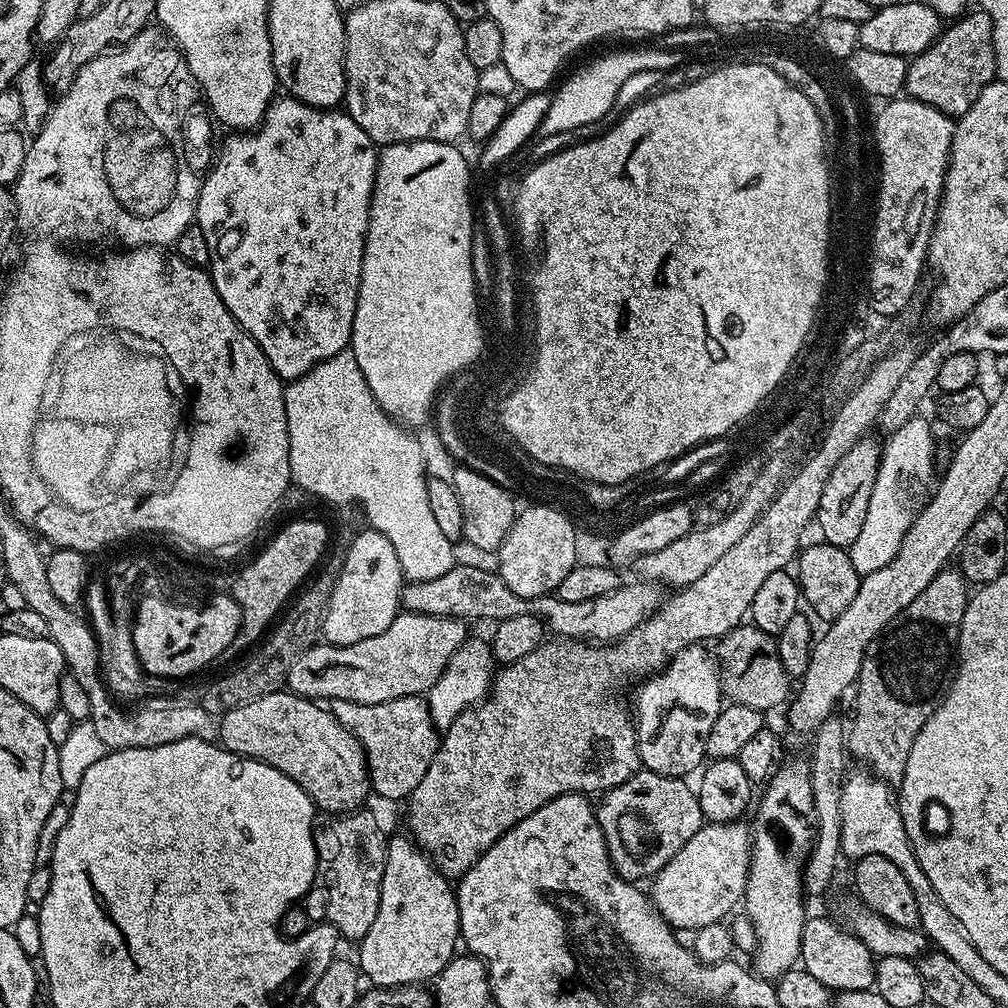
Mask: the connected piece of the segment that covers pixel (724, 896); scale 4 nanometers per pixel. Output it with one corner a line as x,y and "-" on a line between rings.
706,822
703,824
698,830
698,834
694,834
694,838
690,838
690,842
686,842
686,846
682,846
682,850
678,850
678,854
674,854
674,858
670,858
670,862
666,862
663,870
657,872
654,877
654,883
656,883
654,903
660,910
661,918
676,930
681,930
680,928
695,930
702,926
721,923
725,919
724,915
735,904
739,905
743,901
751,857
752,834
747,823
714,824

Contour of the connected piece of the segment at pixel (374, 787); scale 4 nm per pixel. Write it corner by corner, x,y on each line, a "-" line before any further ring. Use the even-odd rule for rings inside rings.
407,696
377,704
333,700
330,711
346,730
350,730
350,734
354,734
354,738
358,738
368,760
371,791
384,800
407,801
418,782
426,778
426,770
430,770
430,762
441,741
436,724
430,718
427,699

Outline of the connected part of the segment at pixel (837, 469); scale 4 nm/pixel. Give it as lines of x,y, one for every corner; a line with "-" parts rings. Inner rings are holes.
860,439
859,442
834,466
830,479
826,481
826,490
822,494
822,502
818,502
818,510
814,521
820,527
823,543
833,544
839,548
851,548
854,538
862,531
862,522
866,522
866,510
870,506
870,494
874,490
874,482
878,478
882,444
878,439

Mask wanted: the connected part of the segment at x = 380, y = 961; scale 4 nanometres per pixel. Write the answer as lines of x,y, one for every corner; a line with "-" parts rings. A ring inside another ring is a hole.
391,837
382,874
378,915
374,917
374,926
366,930
366,938
358,944
359,971
369,985
378,988
420,986
435,981
438,973
457,955
459,940
458,902
449,877
434,867
415,839

